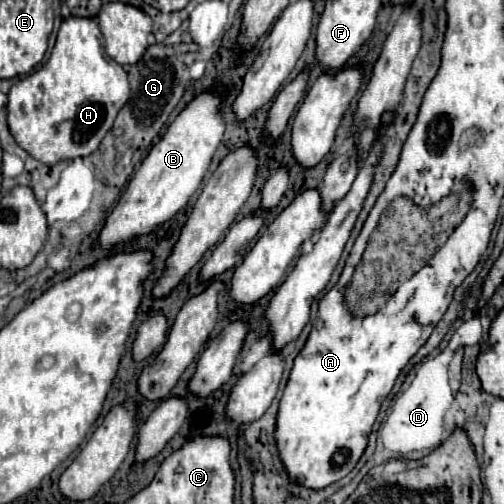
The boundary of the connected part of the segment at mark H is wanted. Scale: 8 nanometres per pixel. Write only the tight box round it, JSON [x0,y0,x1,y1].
[6,17,128,163]

